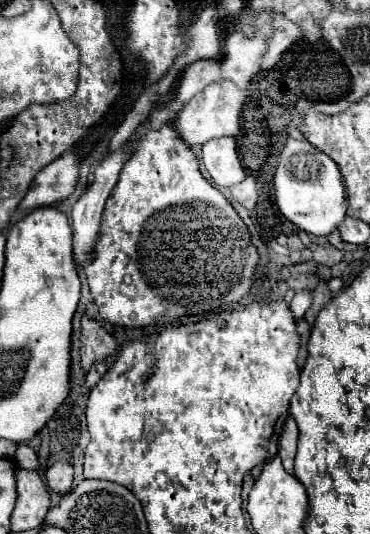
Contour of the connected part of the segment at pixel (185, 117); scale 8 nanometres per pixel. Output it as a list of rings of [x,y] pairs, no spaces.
[[[217,83],[215,87],[207,87],[207,91],[199,93],[197,99],[191,99],[191,103],[187,103],[187,107],[177,115],[175,131],[189,147],[203,145],[217,137],[237,135],[243,101],[245,101],[245,91],[239,91],[233,83]]]

